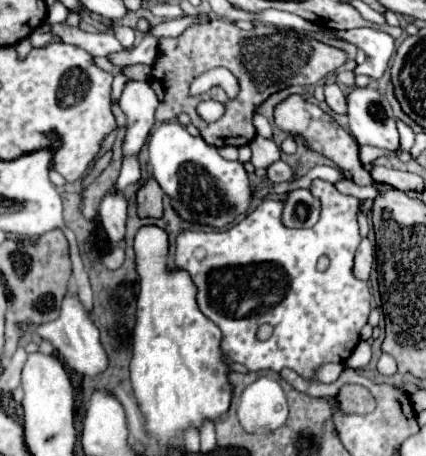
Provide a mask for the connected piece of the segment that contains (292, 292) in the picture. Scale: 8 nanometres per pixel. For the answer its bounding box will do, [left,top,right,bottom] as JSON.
[175,183,371,379]

